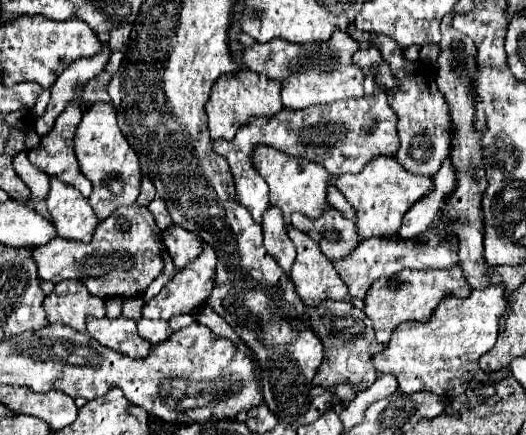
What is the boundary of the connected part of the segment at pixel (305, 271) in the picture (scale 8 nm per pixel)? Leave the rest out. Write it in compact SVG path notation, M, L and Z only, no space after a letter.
M287 226L287 234L289 234L291 242L297 248L297 258L295 258L295 264L293 264L291 272L289 272L289 278L295 284L295 292L301 298L301 302L305 306L317 306L323 298L343 300L347 296L347 286L343 284L343 280L335 272L331 260L319 250L319 244L313 238L307 238L307 234L295 230L293 226Z

